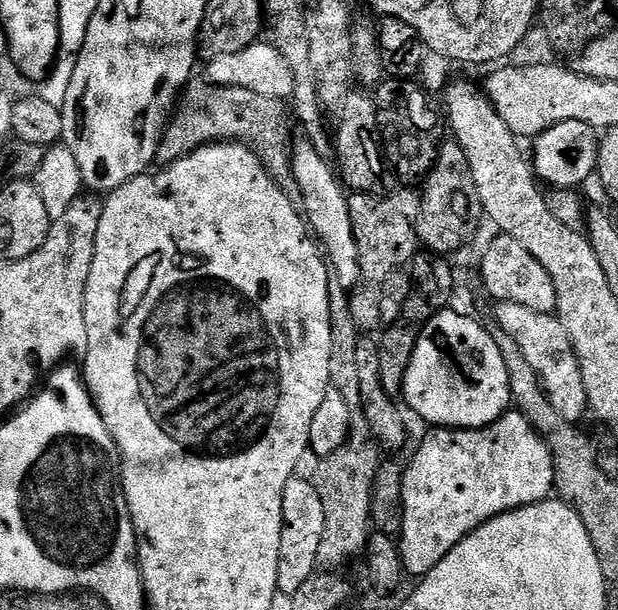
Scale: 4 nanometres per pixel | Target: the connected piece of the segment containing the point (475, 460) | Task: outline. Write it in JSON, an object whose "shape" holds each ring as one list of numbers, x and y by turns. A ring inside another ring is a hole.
{"shape":[[509,410,479,430,433,427,404,468,404,530,398,537,405,573,425,576,462,538,490,518,553,495,552,452,524,413]]}

